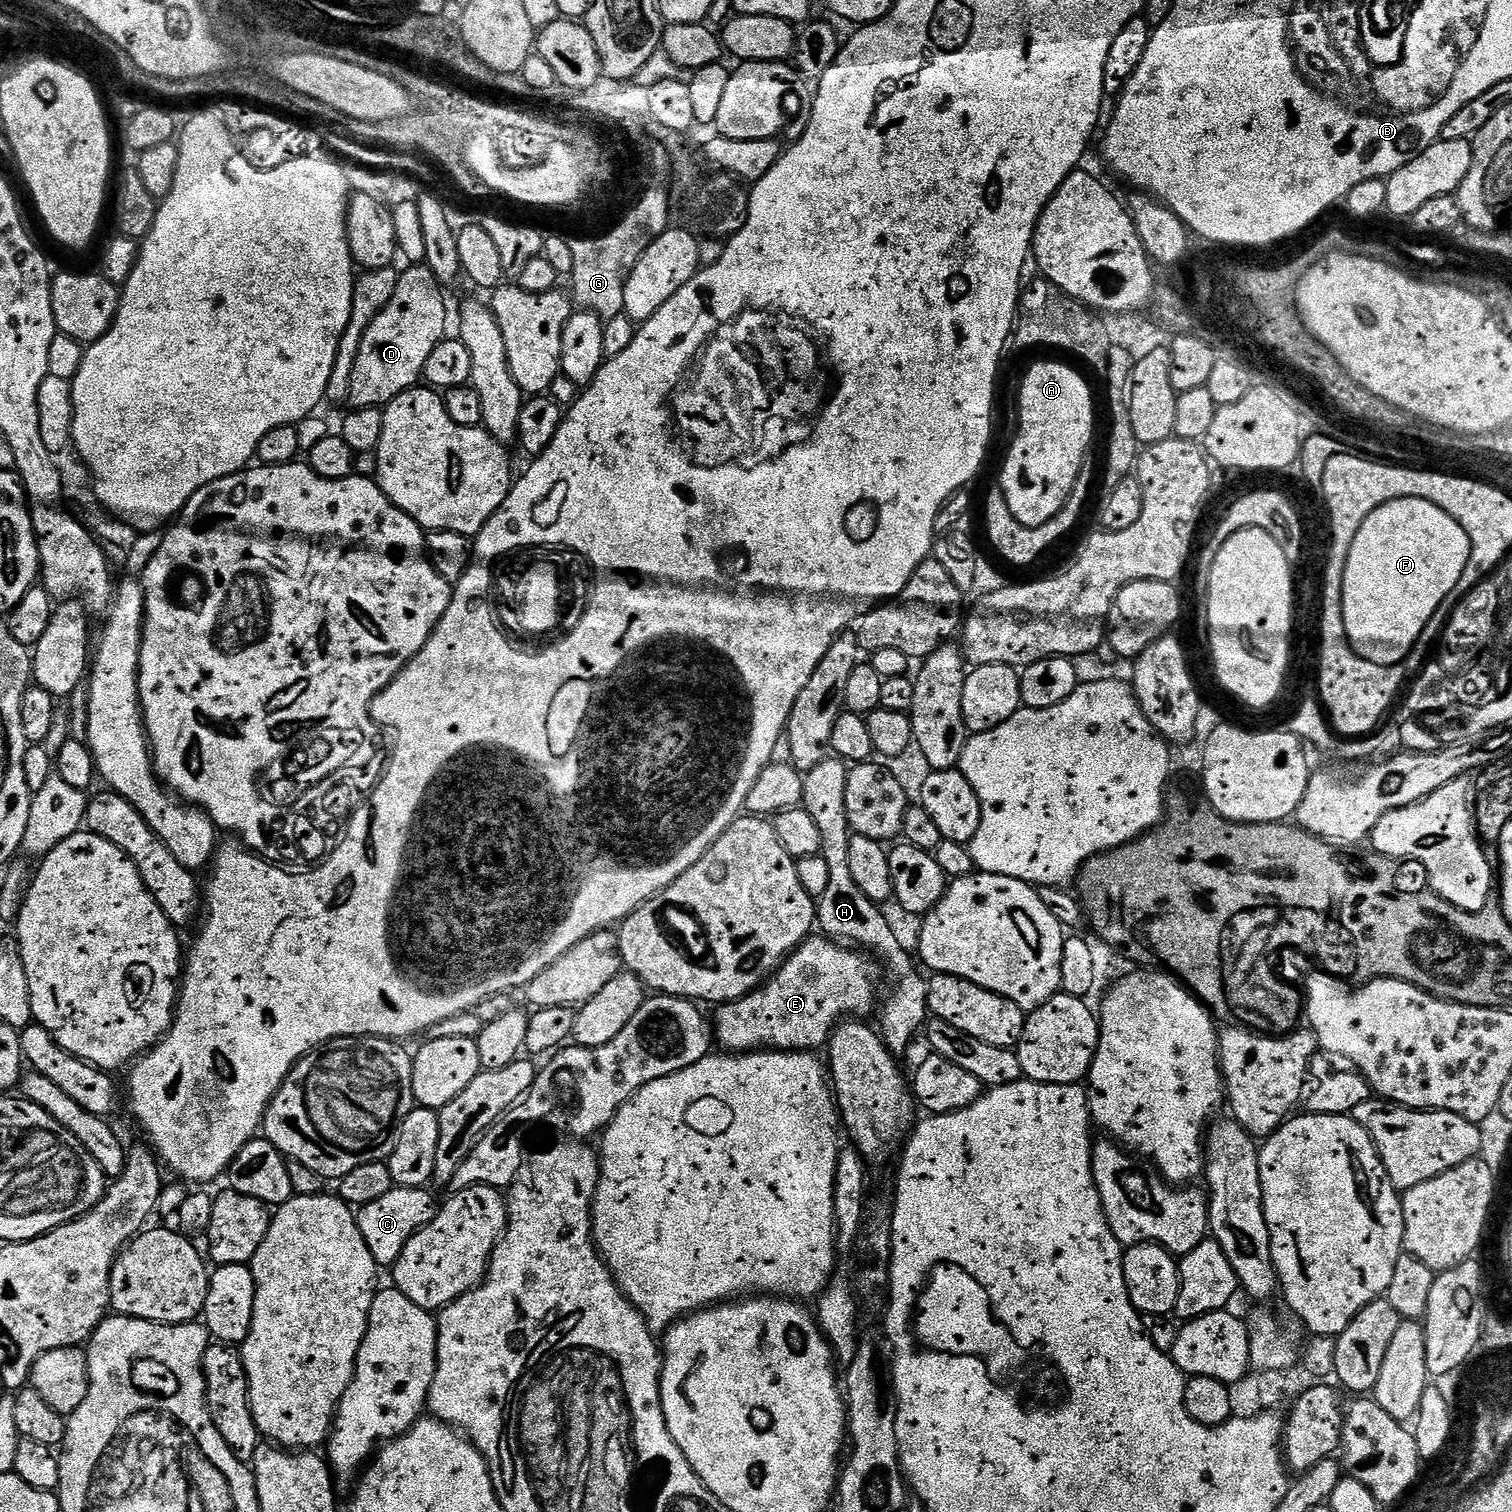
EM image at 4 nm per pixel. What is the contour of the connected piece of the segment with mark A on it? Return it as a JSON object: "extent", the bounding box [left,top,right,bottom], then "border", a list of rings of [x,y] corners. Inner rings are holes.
{"extent":[998,360,1095,526],"border":[[[1044,360],[1025,374],[1020,384],[1020,429],[1016,432],[1016,441],[1004,460],[1004,469],[998,480],[998,486],[1010,506],[1010,514],[1014,514],[1018,522],[1026,526],[1042,526],[1042,522],[1050,522],[1050,518],[1062,510],[1080,477],[1080,467],[1086,463],[1087,456],[1084,455],[1092,444],[1092,427],[1095,424],[1092,388],[1070,365]]]}

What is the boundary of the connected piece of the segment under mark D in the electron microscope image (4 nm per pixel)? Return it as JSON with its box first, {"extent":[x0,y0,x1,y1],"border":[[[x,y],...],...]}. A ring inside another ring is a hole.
{"extent":[348,262,448,408],"border":[[[416,262],[400,272],[394,298],[386,302],[386,306],[380,311],[378,318],[370,322],[362,338],[362,346],[358,350],[358,362],[354,362],[354,378],[350,378],[348,404],[352,408],[386,406],[394,398],[398,398],[398,394],[408,392],[421,383],[426,358],[430,358],[434,346],[438,346],[438,342],[445,339],[447,333],[444,331],[448,328],[448,308],[444,305],[443,294],[445,295],[442,285],[436,275],[429,270],[427,263]]]}

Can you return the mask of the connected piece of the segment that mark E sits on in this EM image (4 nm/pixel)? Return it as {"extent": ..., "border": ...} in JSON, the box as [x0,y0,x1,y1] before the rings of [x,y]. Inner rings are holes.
{"extent":[715,935,877,1054],"border":[[[813,935],[759,988],[740,1000],[732,1000],[715,1009],[715,1043],[719,1047],[721,1044],[724,1047],[721,1049],[728,1054],[823,1049],[845,1018],[868,1018],[872,1011],[877,1011],[875,967],[877,965],[871,955],[860,950],[849,950],[843,943],[823,935]]]}

